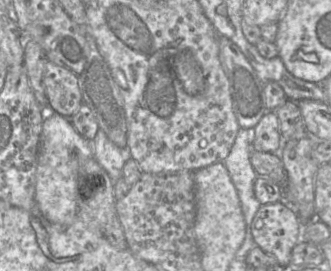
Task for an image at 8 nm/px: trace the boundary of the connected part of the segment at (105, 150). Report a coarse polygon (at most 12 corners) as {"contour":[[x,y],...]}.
{"contour":[[100,128],[94,158],[115,184],[123,177],[130,149],[116,146]]}

